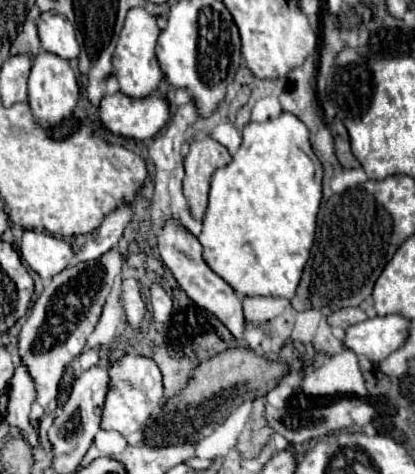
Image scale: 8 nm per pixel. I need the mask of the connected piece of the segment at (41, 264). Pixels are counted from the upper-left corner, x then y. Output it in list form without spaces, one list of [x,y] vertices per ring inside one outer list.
[[[24,230],[20,240],[20,254],[28,266],[40,274],[40,278],[54,278],[74,258],[72,246],[62,238],[34,230]]]

